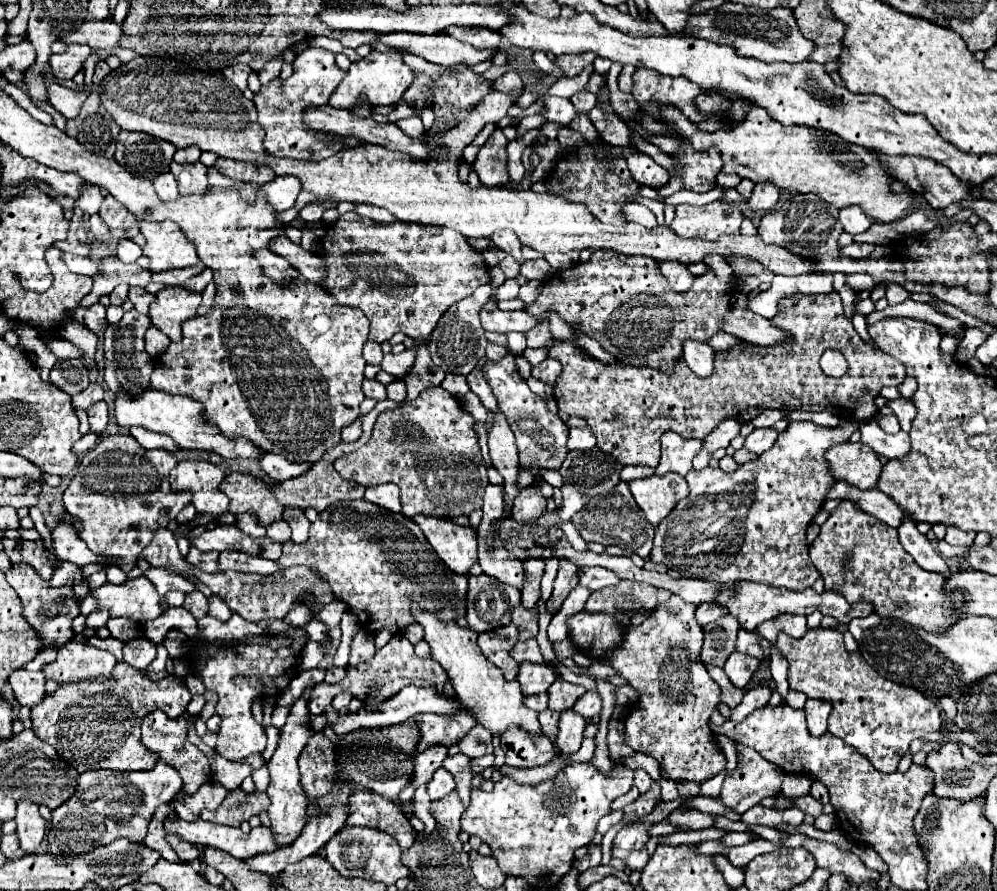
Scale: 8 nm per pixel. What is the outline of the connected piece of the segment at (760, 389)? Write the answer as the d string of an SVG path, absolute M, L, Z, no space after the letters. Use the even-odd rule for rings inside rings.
M837 292L783 298L771 322L789 334L789 342L763 348L737 342L733 348L717 352L717 362L709 378L697 378L685 366L685 360L675 366L673 376L667 376L649 366L603 364L581 348L561 342L549 350L549 356L563 364L553 396L559 410L585 418L603 452L613 454L623 464L655 468L661 458L659 438L667 430L683 438L705 438L719 422L727 418L741 424L751 422L765 408L827 410L843 420L867 422L879 412L875 406L879 390L883 386L899 386L907 376L901 362L861 340ZM827 348L837 348L845 354L849 364L845 376L829 378L819 368L819 358Z

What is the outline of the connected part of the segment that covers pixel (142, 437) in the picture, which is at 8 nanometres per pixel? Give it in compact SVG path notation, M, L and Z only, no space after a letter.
M131 428L131 436L137 438L137 442L145 448L167 448L171 452L181 450L181 446L177 446L173 440L169 440L165 434L155 434L155 432L147 432L143 428Z

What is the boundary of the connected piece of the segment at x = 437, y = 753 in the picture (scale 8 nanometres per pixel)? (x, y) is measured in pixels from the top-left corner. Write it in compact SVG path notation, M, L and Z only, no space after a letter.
M433 746L429 750L423 750L421 754L417 754L415 758L415 774L413 774L413 780L411 784L401 792L399 796L399 804L403 802L411 802L413 800L413 792L417 790L417 786L421 784L427 784L429 778L433 778L435 770L441 766L441 762L447 758L449 750L445 746Z

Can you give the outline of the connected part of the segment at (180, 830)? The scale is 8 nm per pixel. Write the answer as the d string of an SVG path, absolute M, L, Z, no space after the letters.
M169 816L163 822L167 832L173 832L181 836L183 840L199 846L211 846L229 852L237 860L251 858L253 854L267 854L277 850L277 844L273 842L271 828L259 826L253 828L249 834L243 834L241 828L221 826L213 822L205 822L197 818L195 822L185 822L181 818L171 820Z

